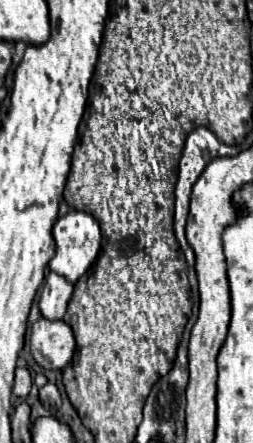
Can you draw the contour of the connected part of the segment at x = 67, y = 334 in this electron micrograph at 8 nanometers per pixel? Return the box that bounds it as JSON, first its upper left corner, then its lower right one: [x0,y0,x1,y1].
[30,318,76,370]

